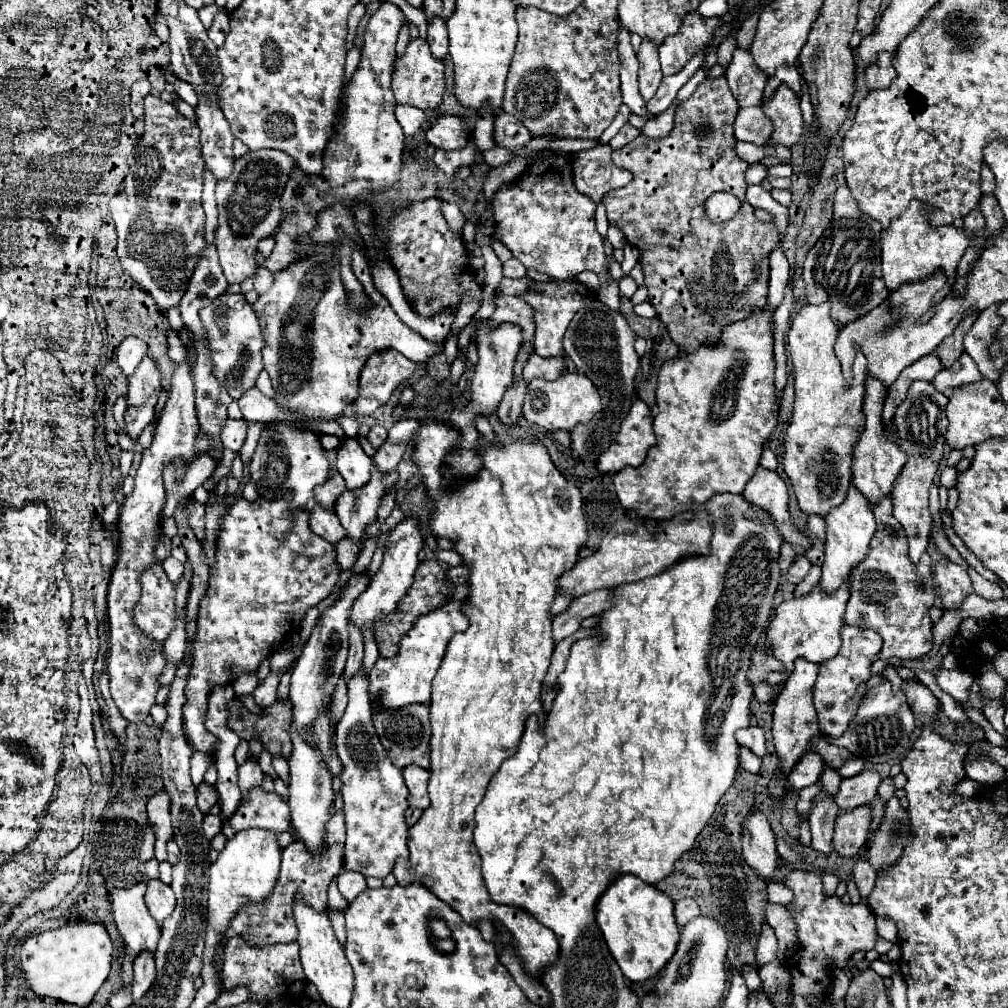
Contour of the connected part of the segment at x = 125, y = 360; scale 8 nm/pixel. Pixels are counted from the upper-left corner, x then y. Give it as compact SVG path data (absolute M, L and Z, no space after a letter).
M128 336L118 346L118 364L120 364L120 370L126 376L134 374L134 370L138 368L144 352L146 352L146 342L140 340L140 338L136 338L136 336Z

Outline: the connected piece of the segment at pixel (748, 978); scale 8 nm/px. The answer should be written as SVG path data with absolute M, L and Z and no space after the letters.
M744 965L742 967L742 976L750 991L758 990L762 985L758 970L755 967Z

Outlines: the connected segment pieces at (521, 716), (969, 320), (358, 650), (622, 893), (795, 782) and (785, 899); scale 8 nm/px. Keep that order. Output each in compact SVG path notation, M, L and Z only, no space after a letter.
M424 418L420 420L420 426L418 426L418 432L414 436L414 448L412 448L412 464L416 466L416 470L420 472L422 476L422 482L428 490L428 498L432 502L432 514L430 514L430 520L428 520L428 528L432 532L432 536L436 538L446 538L452 542L452 552L456 552L460 558L462 558L462 566L468 568L470 576L468 576L468 596L462 600L462 612L470 618L470 626L468 630L464 632L458 632L454 634L454 638L450 640L448 644L448 652L444 656L444 662L436 674L436 678L432 680L432 702L430 702L430 724L432 724L432 738L430 738L430 756L432 756L432 764L430 764L430 784L428 784L428 792L430 792L430 808L424 810L422 818L410 828L408 832L408 848L410 848L410 856L406 862L396 862L394 864L394 870L392 874L396 876L398 884L402 886L408 886L412 884L414 880L424 884L430 892L434 892L440 900L444 900L448 906L452 906L462 918L466 924L470 926L476 926L480 920L492 920L492 922L500 922L512 936L514 940L514 950L518 954L518 958L522 960L522 966L524 966L524 972L532 978L532 980L540 980L542 974L546 972L546 968L554 966L560 958L558 954L558 936L554 932L550 932L550 928L538 924L538 920L534 920L534 916L530 916L530 912L522 910L522 908L516 908L516 906L506 906L506 904L496 904L488 890L486 890L486 884L484 884L484 878L482 878L482 872L480 872L480 854L472 842L472 830L474 830L474 810L476 806L482 802L484 794L486 794L486 788L490 784L490 778L498 772L500 764L514 756L516 754L516 748L520 744L520 738L524 734L524 724L528 720L528 716L536 714L540 716L544 710L542 710L542 702L540 702L540 688L542 688L542 680L546 676L546 670L550 666L550 656L552 656L552 650L554 650L554 642L552 642L552 634L550 634L550 616L548 616L548 608L556 596L556 588L554 588L554 582L556 578L562 574L562 572L568 572L574 564L576 564L576 556L578 556L578 550L584 546L586 542L586 522L584 522L584 516L582 516L582 496L580 496L580 490L568 482L558 470L556 466L552 464L544 444L538 440L538 438L532 438L532 440L510 440L506 444L480 444L478 446L478 456L482 458L482 468L476 472L476 476L472 478L460 478L456 480L452 486L446 484L446 476L444 476L444 464L446 464L446 456L452 452L452 448L456 446L456 442L460 440L460 430L456 426L452 426L450 422L442 420L442 418Z
M972 312L970 316L962 318L962 322L956 326L954 334L952 334L950 338L944 338L944 340L940 342L940 346L938 346L938 350L934 350L946 368L952 368L952 366L958 362L960 354L964 352L962 338L964 338L964 334L972 328L972 324L974 324L974 320L976 320L976 314L978 314L978 312Z
M348 624L348 630L350 630L350 650L348 650L348 662L344 668L344 676L342 676L346 682L350 682L354 672L360 670L362 658L364 658L364 642L362 642L360 630L352 624Z
M620 874L598 898L596 924L604 934L610 954L628 980L644 982L656 976L674 956L680 932L674 920L672 904L674 902L664 892L642 882L634 874Z
M808 752L808 754L804 754L798 760L798 764L788 774L788 784L794 790L802 790L804 786L816 784L818 778L820 778L820 774L822 774L822 770L824 770L822 758L818 758L818 754L814 754L814 752Z
M770 882L768 884L768 902L776 902L786 906L792 900L792 890L788 890L782 882Z

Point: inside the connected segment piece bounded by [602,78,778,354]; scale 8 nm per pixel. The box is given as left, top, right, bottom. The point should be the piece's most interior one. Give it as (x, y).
(700, 276)

